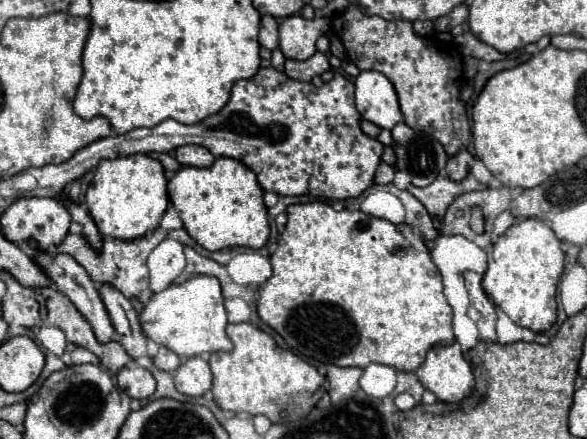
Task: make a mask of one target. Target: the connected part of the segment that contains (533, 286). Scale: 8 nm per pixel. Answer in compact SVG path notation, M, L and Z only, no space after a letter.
M524 219L492 245L482 289L520 327L544 333L556 323L556 285L562 273L564 251L554 231L540 219Z

